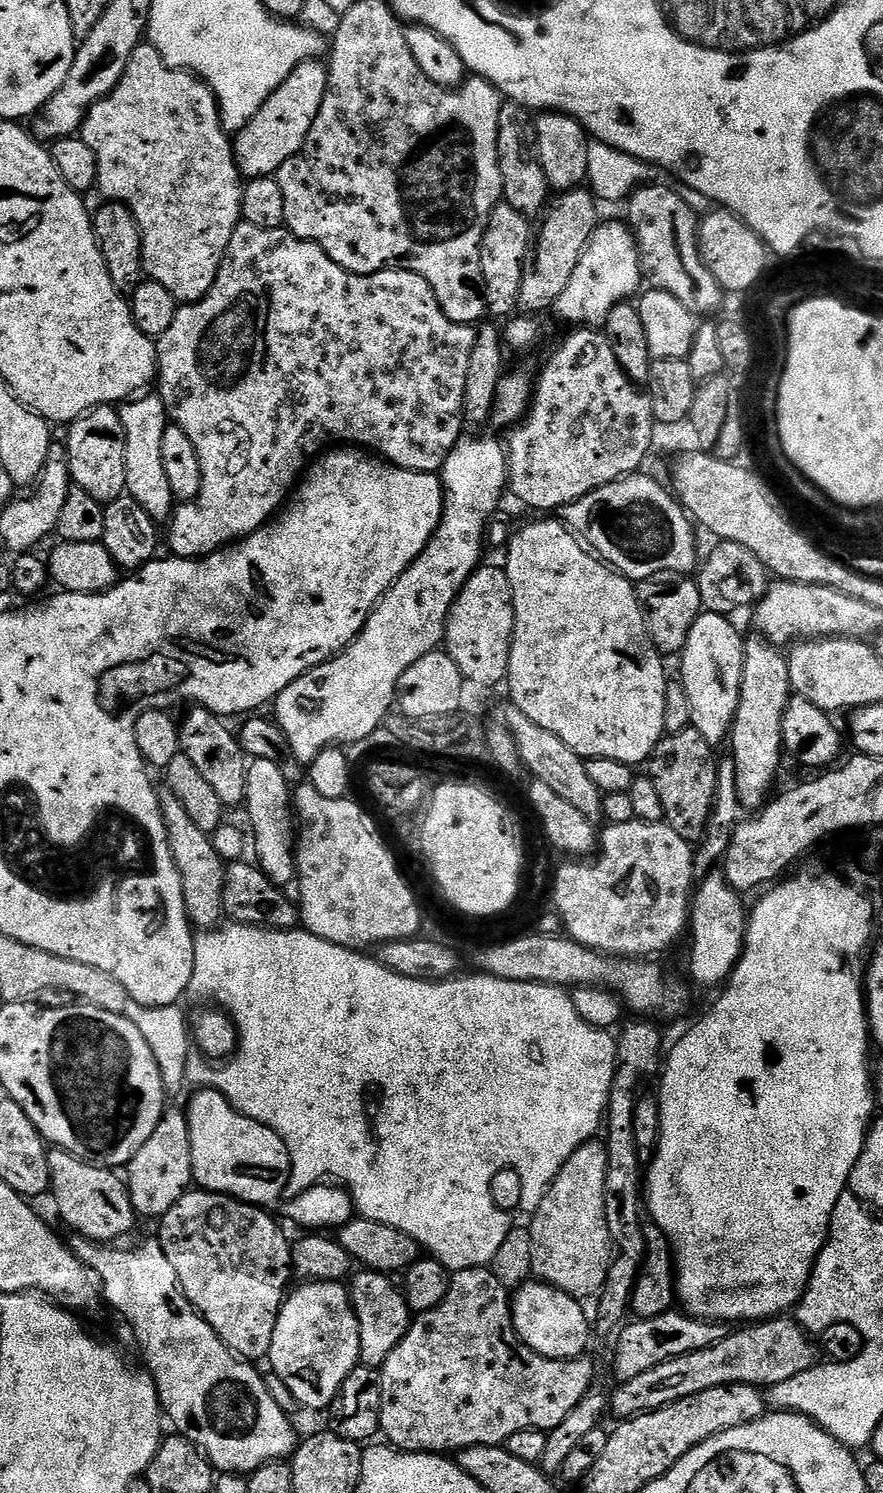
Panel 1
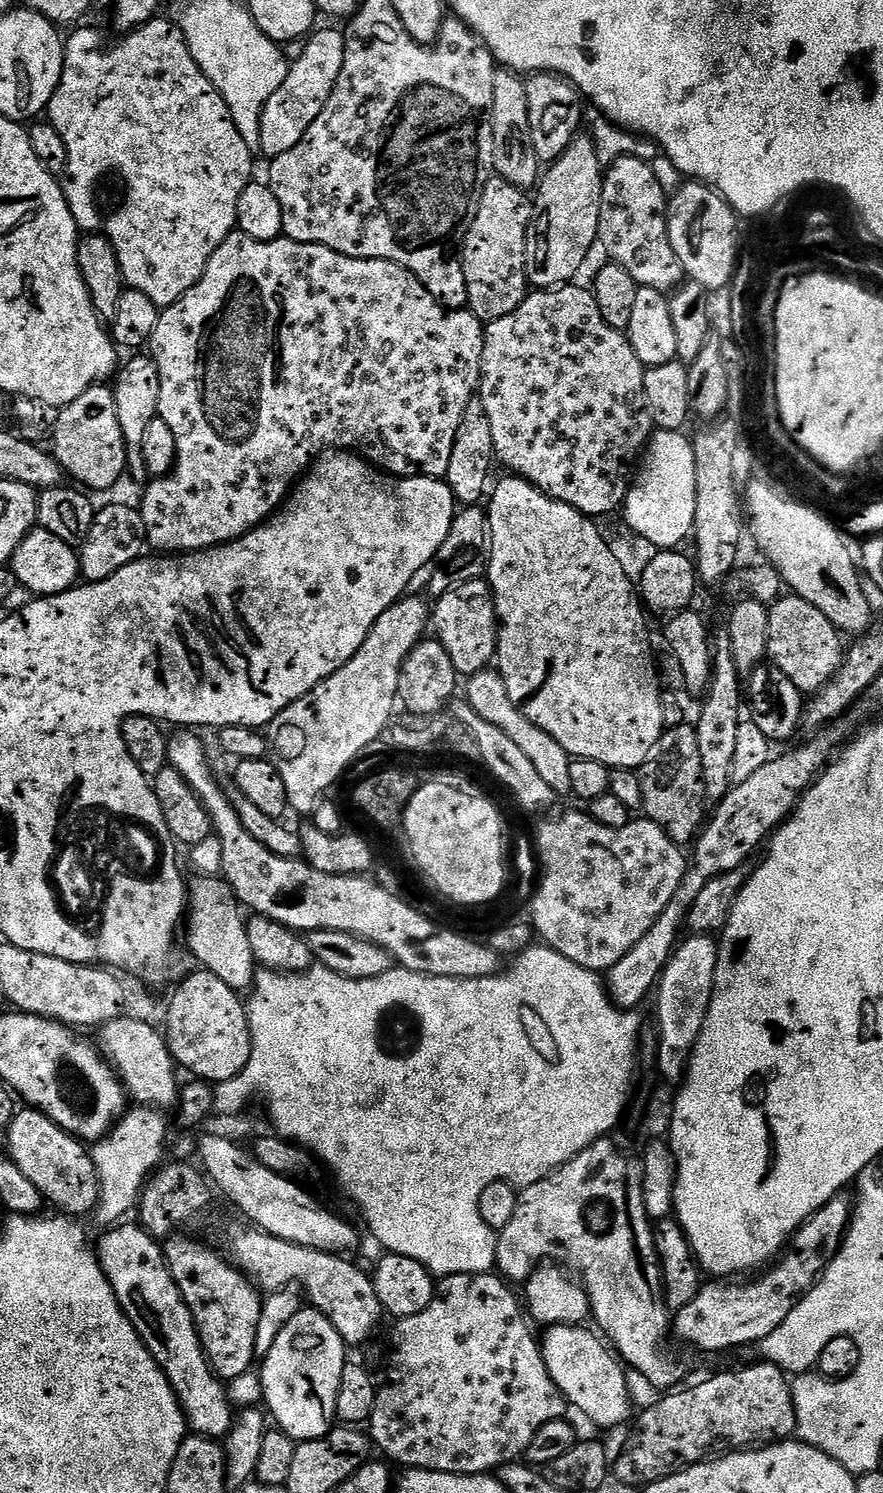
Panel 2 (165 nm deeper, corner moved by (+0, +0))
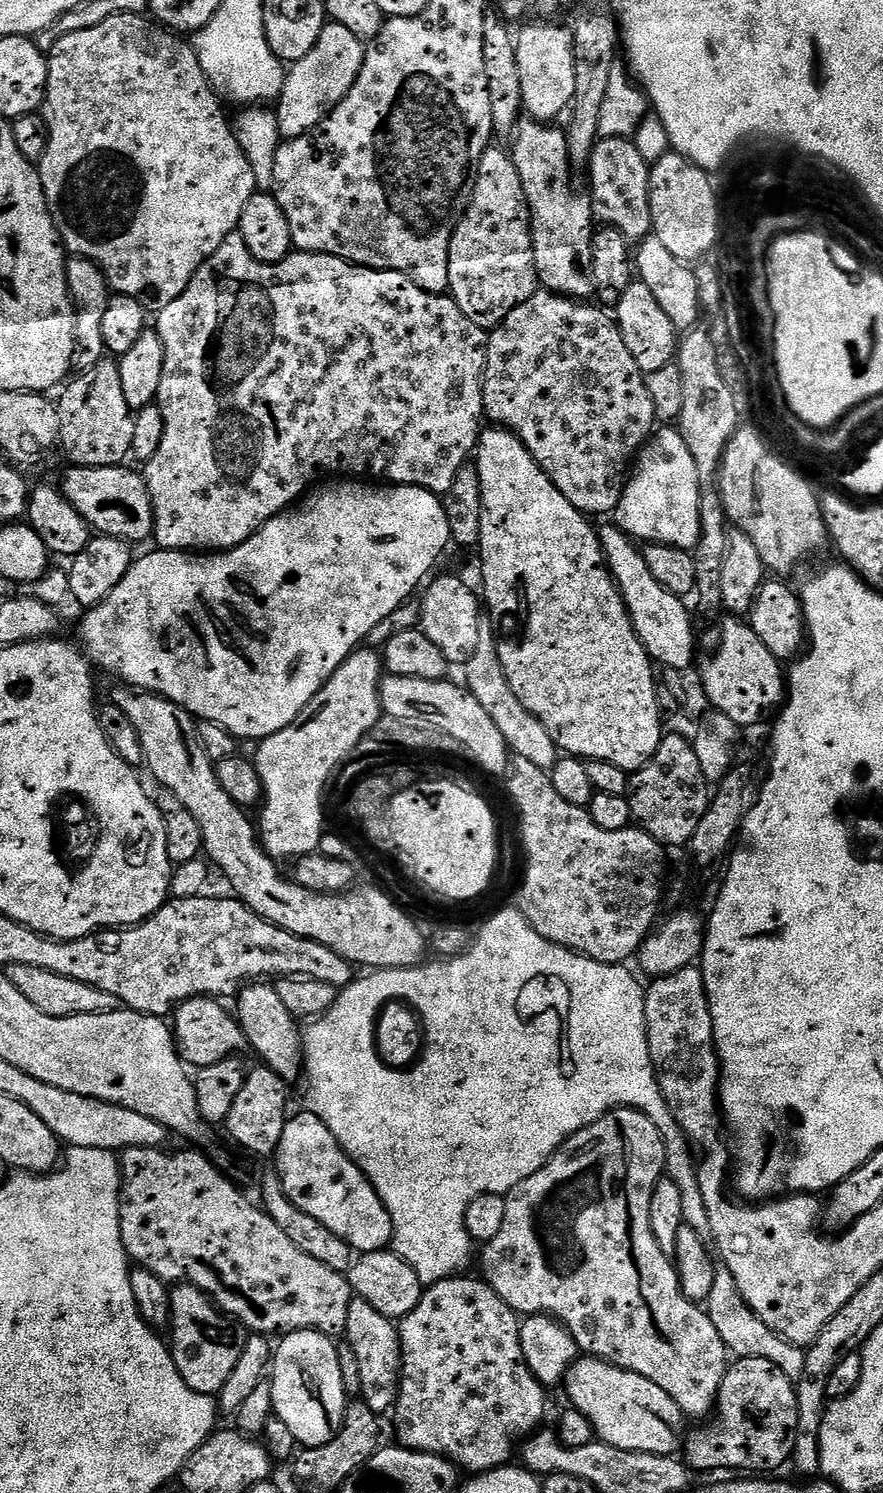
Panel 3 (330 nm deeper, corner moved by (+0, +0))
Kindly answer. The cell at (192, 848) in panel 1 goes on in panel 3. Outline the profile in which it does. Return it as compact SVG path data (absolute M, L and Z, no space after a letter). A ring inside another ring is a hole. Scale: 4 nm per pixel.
M248 982L235 997L234 1017L244 1032L247 1047L260 1055L259 1063L280 1075L284 1081L299 1081L302 1076L302 1028L297 1017L286 1010L272 982Z

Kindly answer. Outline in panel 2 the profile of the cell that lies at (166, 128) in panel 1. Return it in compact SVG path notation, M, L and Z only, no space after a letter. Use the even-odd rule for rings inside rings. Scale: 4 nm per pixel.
M157 18L149 24L143 24L135 32L127 33L123 37L124 41L114 45L112 49L104 48L103 38L94 29L84 27L77 27L73 31L77 32L64 40L62 78L46 109L47 123L52 124L54 130L62 134L62 142L66 142L66 166L62 177L66 202L70 206L70 214L74 214L77 229L88 234L101 232L107 236L118 254L118 266L124 275L125 285L146 294L150 302L154 302L157 308L163 310L181 300L198 283L214 250L218 250L218 246L222 246L224 239L237 227L238 198L253 179L252 156L254 152L246 146L242 134L238 134L238 126L234 126L232 115L222 94L218 94L210 78L206 78L198 62L194 62L179 23L172 21L171 24L168 20Z

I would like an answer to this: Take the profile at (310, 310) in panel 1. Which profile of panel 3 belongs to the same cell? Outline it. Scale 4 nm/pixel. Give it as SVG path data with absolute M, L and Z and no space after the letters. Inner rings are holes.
M235 231L224 239L224 244L218 246L218 250L214 250L214 254L210 254L210 258L206 258L206 262L202 262L202 266L194 274L190 286L186 286L186 290L178 298L174 298L174 302L170 302L170 306L159 309L157 316L160 317L157 320L155 317L154 331L160 335L164 361L162 362L162 386L158 386L156 404L162 414L164 429L162 430L162 446L158 446L158 454L154 454L154 458L150 458L142 468L142 475L152 503L152 536L154 541L156 540L155 547L157 549L169 552L191 552L193 550L237 548L242 542L251 538L267 520L272 520L281 512L291 508L317 482L323 481L325 478L336 478L341 474L348 478L367 478L372 482L387 482L392 486L409 484L411 488L425 488L428 492L443 494L450 490L450 486L454 486L454 478L458 478L458 470L462 470L465 464L469 463L470 457L476 451L482 431L480 420L482 421L484 416L484 367L488 353L488 332L474 326L474 322L470 322L470 318L466 318L466 314L462 314L462 310L458 310L451 295L422 290L422 286L410 282L410 278L406 278L406 274L383 272L377 268L359 268L358 265L346 262L337 256L299 250L293 251L284 260L279 260L277 264L263 264L260 260L252 257L243 238L240 237L239 231Z

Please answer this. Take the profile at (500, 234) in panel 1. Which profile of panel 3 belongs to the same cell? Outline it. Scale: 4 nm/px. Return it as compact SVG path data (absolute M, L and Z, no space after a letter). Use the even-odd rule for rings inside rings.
M490 146L482 154L474 173L468 209L457 219L448 254L448 292L452 301L458 306L458 310L462 310L462 314L466 314L466 318L470 318L470 322L474 322L474 326L485 330L498 327L506 314L514 310L514 306L522 306L522 302L526 302L526 298L530 298L538 290L532 249L532 215L528 213L522 178L518 178L518 170L511 155L505 149L503 152L496 147Z

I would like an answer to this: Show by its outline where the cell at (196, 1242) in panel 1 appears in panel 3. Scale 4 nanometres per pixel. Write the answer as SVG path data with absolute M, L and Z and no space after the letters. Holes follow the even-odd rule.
M181 1282L175 1285L170 1292L171 1332L172 1340L170 1339L170 1347L172 1357L174 1358L174 1366L178 1366L178 1374L182 1374L186 1386L190 1386L190 1390L194 1390L198 1394L206 1394L207 1396L219 1394L222 1386L226 1386L226 1381L229 1380L238 1358L242 1355L246 1339L245 1329L237 1326L229 1317L225 1316L213 1304L211 1298L208 1297L208 1293L198 1290L193 1284Z

